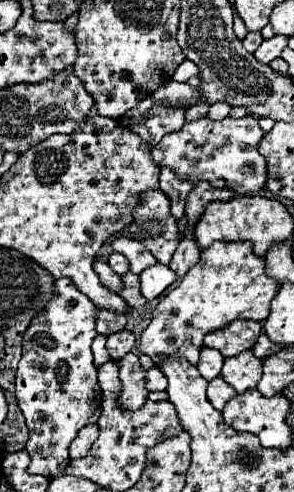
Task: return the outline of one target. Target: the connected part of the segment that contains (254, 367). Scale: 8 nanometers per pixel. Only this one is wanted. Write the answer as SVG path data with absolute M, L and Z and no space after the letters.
M242 351L236 357L224 359L222 367L222 379L236 389L236 393L244 393L246 389L252 389L258 385L262 375L262 361L254 357L254 353Z

